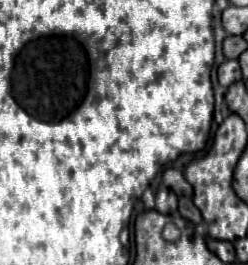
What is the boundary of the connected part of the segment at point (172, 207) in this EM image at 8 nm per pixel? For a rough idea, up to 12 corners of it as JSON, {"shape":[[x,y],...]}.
{"shape":[[165,185],[159,187],[155,201],[159,213],[177,211],[177,197]]}

